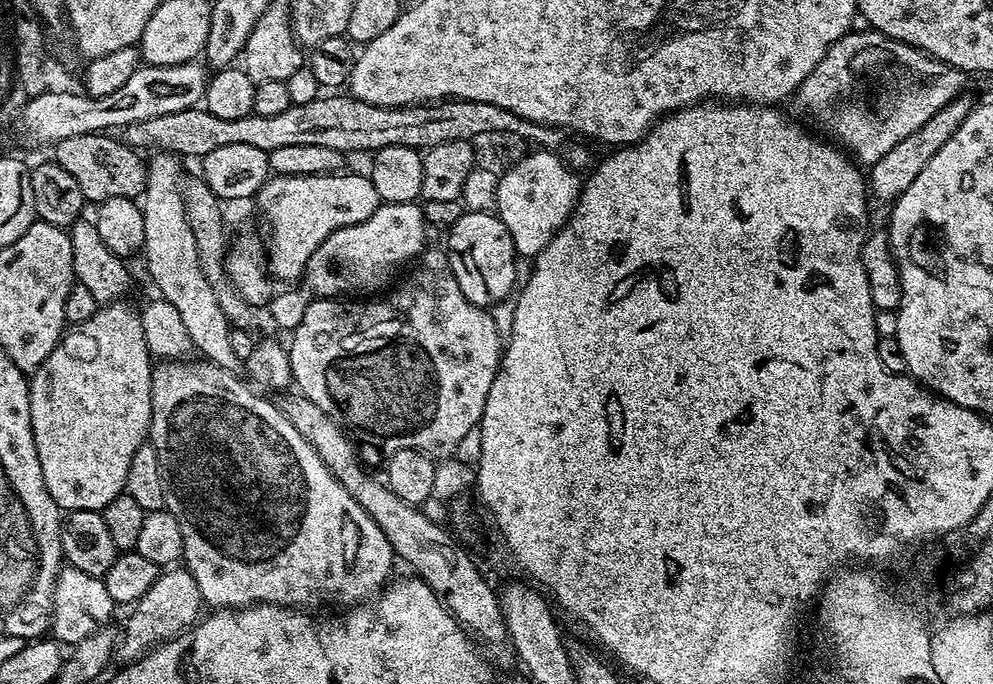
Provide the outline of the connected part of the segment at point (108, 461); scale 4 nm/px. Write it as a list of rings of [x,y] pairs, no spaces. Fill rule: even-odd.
[[[113,302],[97,307],[96,312],[86,318],[86,322],[69,327],[61,336],[54,350],[36,367],[31,373],[28,381],[28,393],[30,394],[30,426],[34,434],[34,446],[38,450],[38,462],[42,466],[42,478],[46,482],[46,490],[50,490],[50,498],[65,513],[77,512],[78,510],[90,510],[100,512],[107,504],[114,502],[124,492],[126,474],[130,474],[130,461],[134,454],[149,439],[152,427],[152,369],[154,367],[154,357],[146,346],[146,338],[142,334],[142,322],[140,313],[134,307],[124,304],[125,302]]]

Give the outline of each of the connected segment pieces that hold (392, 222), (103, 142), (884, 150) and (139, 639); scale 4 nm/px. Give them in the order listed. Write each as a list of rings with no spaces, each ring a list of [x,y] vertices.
[[[381,203],[380,208],[374,210],[370,218],[366,218],[366,222],[334,230],[318,247],[312,249],[308,267],[302,277],[302,284],[308,287],[307,295],[312,298],[372,298],[383,293],[389,287],[387,284],[391,282],[392,275],[407,260],[415,261],[425,251],[424,228],[426,229],[426,221],[419,203]]]
[[[91,132],[78,138],[62,138],[62,142],[54,145],[54,152],[55,164],[78,182],[85,201],[99,202],[110,198],[136,200],[144,195],[144,188],[148,185],[148,165],[137,149],[105,134]]]
[[[850,30],[826,50],[822,62],[802,81],[798,89],[800,104],[825,128],[840,139],[839,147],[857,165],[871,166],[903,142],[937,114],[952,99],[965,91],[965,73],[941,60],[928,56],[920,48],[892,40],[875,30]]]
[[[183,566],[165,567],[154,582],[154,586],[150,586],[150,590],[146,590],[146,594],[142,594],[142,598],[137,600],[129,611],[133,612],[129,614],[128,621],[124,624],[124,633],[122,631],[119,633],[114,653],[115,659],[124,660],[120,662],[138,660],[144,653],[151,652],[157,644],[165,644],[167,640],[172,640],[180,633],[188,631],[201,615],[200,608],[202,609],[202,597],[198,590],[198,582],[194,582],[194,574],[188,572],[188,569]]]

